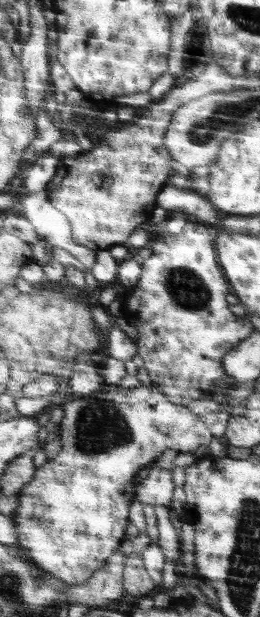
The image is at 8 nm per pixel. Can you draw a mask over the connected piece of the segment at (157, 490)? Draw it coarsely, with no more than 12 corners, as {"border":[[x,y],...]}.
{"border":[[154,465],[141,481],[136,499],[168,506],[174,487],[172,470]]}

